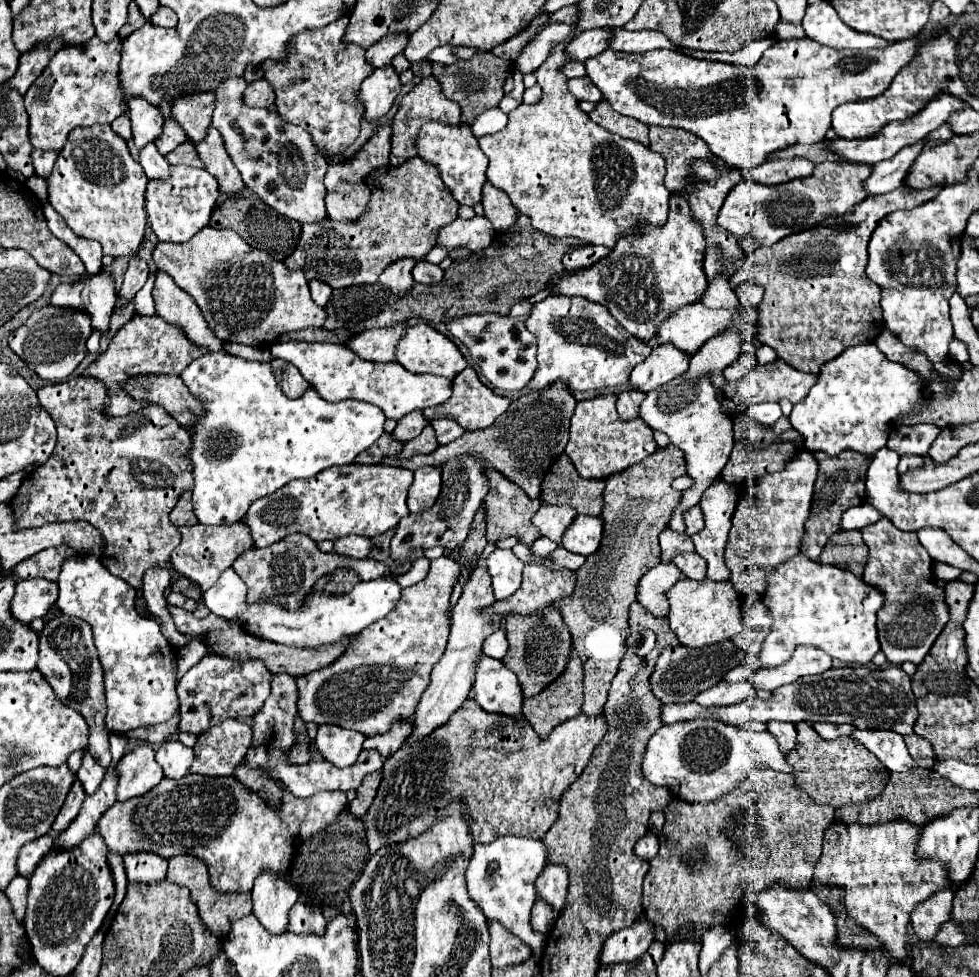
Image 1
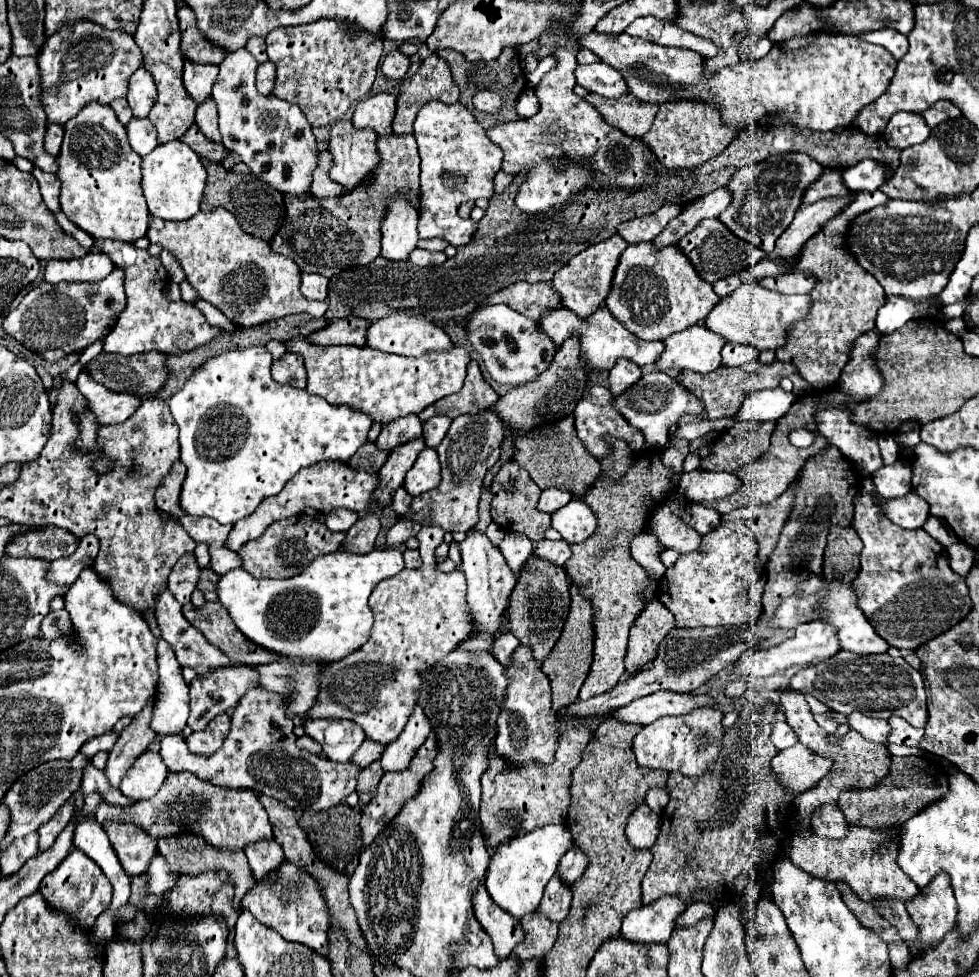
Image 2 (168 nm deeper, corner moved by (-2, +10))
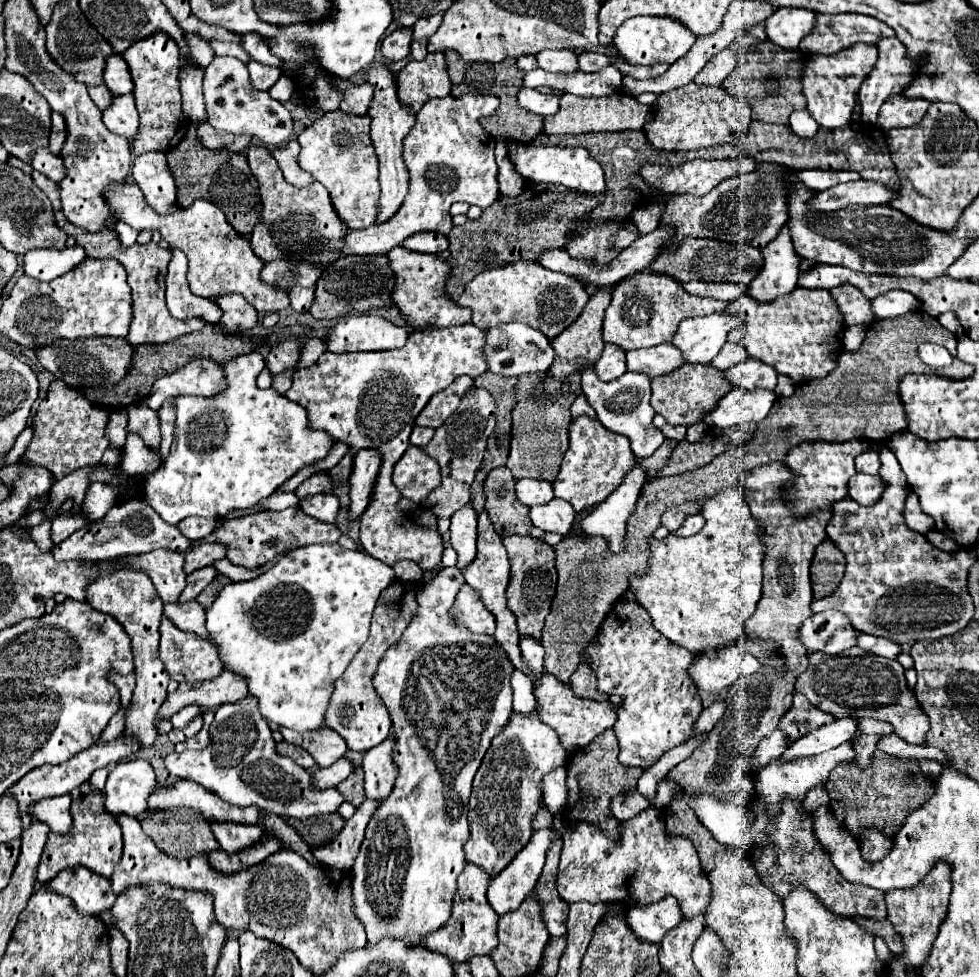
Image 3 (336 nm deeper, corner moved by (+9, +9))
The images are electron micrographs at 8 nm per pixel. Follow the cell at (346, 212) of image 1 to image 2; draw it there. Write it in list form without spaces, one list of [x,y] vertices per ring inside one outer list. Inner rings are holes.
[[[322,146],[318,148],[318,166],[312,172],[312,186],[310,186],[310,194],[316,198],[336,198],[340,194],[344,194],[340,190],[340,186],[336,186],[336,182],[332,182],[328,178],[328,166],[332,164],[332,158],[328,154],[328,150],[322,150]]]

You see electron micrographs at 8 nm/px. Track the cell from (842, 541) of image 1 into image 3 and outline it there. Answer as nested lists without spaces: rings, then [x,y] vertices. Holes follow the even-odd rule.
[[[825,539],[813,557],[811,563],[811,585],[815,599],[821,599],[835,591],[843,579],[845,571],[845,555],[837,551],[831,539]]]

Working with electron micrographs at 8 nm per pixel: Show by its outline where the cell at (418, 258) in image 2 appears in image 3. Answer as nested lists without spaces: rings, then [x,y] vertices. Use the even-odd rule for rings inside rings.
[[[395,247],[387,255],[391,259],[391,269],[397,275],[393,301],[397,303],[397,309],[409,319],[411,325],[415,325],[417,329],[423,329],[425,325],[451,327],[451,325],[461,325],[471,321],[469,309],[461,309],[445,297],[445,281],[449,275],[449,267],[443,259],[439,259],[437,255],[413,253],[405,247]]]

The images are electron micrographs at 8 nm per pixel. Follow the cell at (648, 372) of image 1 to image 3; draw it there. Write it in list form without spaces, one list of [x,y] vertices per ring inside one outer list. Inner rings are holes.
[[[725,313],[685,319],[673,333],[671,343],[683,353],[683,359],[687,363],[709,365],[717,351],[723,347],[727,333],[741,325],[741,319]]]

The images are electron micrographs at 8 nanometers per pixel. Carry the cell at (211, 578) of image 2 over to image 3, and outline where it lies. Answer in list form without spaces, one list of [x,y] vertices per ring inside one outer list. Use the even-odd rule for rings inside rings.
[[[217,575],[199,595],[197,595],[197,601],[207,609],[207,607],[211,607],[213,605],[213,601],[215,601],[215,597],[221,593],[221,589],[225,587],[229,583],[229,579],[227,577],[223,577],[223,575]]]

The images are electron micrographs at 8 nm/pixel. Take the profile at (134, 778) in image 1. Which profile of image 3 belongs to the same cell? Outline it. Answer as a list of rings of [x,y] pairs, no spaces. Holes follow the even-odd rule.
[[[121,761],[109,773],[105,785],[105,809],[113,815],[139,817],[147,811],[147,797],[155,787],[155,771],[149,761]]]

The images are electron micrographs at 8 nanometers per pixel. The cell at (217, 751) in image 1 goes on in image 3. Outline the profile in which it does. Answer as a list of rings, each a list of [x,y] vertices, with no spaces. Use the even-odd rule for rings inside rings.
[[[205,713],[205,715],[203,715],[205,721],[205,723],[203,723],[203,729],[201,729],[195,737],[191,737],[191,739],[187,739],[187,741],[183,741],[183,743],[177,743],[177,745],[175,745],[175,751],[181,753],[181,751],[187,751],[187,749],[205,749],[205,747],[209,745],[210,718],[211,716],[207,717],[207,713]]]

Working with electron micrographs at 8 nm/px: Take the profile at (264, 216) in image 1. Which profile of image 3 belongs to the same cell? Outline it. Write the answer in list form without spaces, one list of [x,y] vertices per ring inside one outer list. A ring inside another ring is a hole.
[[[191,123],[185,139],[167,153],[173,177],[179,187],[177,191],[179,207],[189,207],[195,199],[203,199],[205,195],[225,213],[227,221],[233,225],[237,233],[241,235],[253,233],[253,227],[257,225],[261,215],[261,195],[259,195],[259,185],[253,179],[253,173],[249,171],[247,157],[241,153],[205,149],[197,141],[195,127],[197,123]]]

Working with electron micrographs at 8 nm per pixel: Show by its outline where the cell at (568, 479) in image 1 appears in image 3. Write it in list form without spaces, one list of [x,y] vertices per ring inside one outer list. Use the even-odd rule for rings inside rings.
[[[565,393],[555,401],[529,397],[515,405],[513,409],[513,427],[511,427],[511,447],[507,457],[507,467],[515,479],[543,479],[553,483],[561,467],[561,459],[569,447],[569,407],[575,401],[573,393]]]

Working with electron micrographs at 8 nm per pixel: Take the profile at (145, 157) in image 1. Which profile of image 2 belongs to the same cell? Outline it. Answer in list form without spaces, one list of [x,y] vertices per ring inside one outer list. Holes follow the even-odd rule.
[[[132,118],[126,126],[126,134],[132,150],[138,152],[140,156],[150,154],[158,146],[156,128],[148,118]]]

